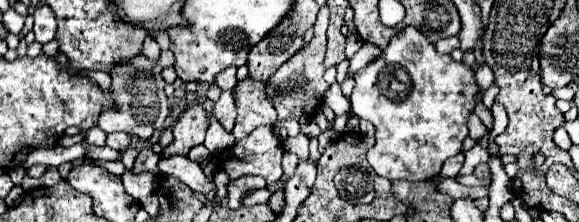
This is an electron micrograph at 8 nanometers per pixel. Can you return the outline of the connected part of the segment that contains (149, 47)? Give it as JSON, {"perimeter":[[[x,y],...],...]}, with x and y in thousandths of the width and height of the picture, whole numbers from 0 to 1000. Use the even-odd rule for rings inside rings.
{"perimeter":[[[254,158],[250,167],[250,194],[247,194],[247,248],[254,248],[257,266],[271,266],[275,239],[278,239],[278,221],[275,221],[271,185],[261,176],[261,158]]]}

